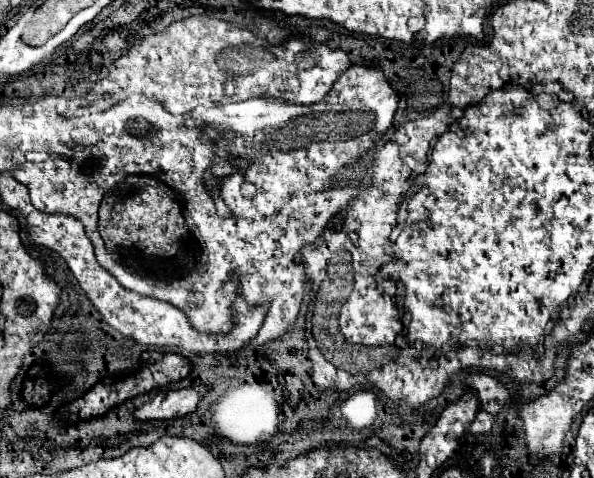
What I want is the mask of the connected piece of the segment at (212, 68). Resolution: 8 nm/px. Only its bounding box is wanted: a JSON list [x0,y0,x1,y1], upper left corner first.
[60,16,352,128]

